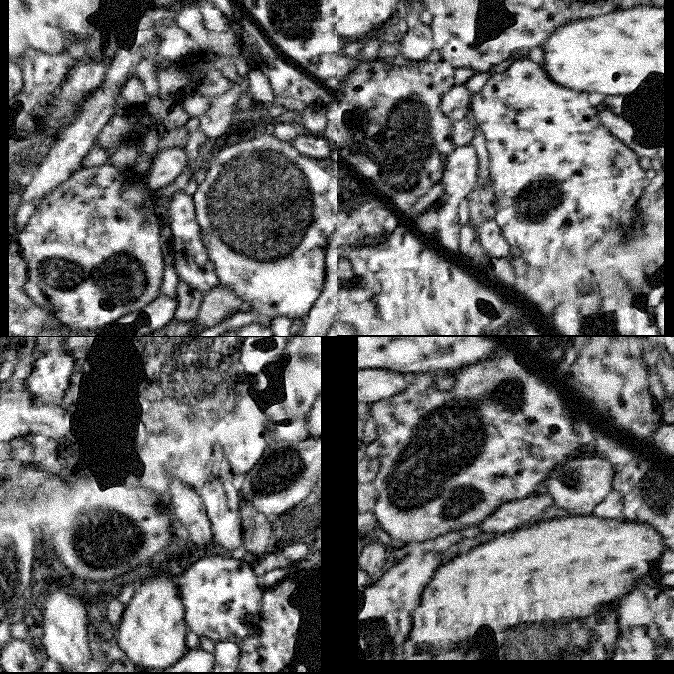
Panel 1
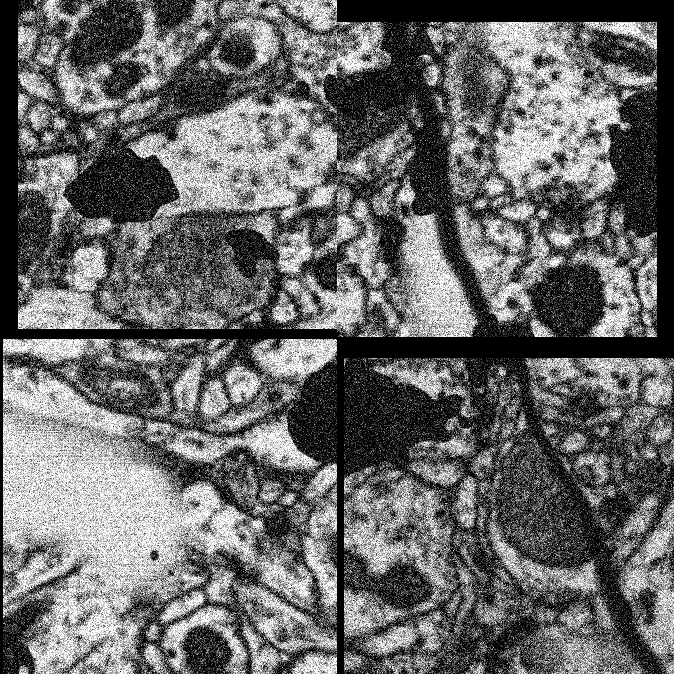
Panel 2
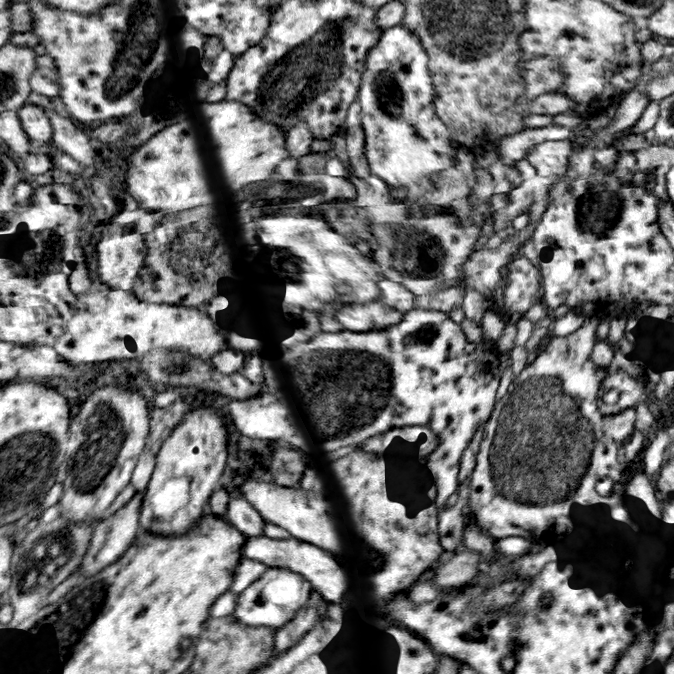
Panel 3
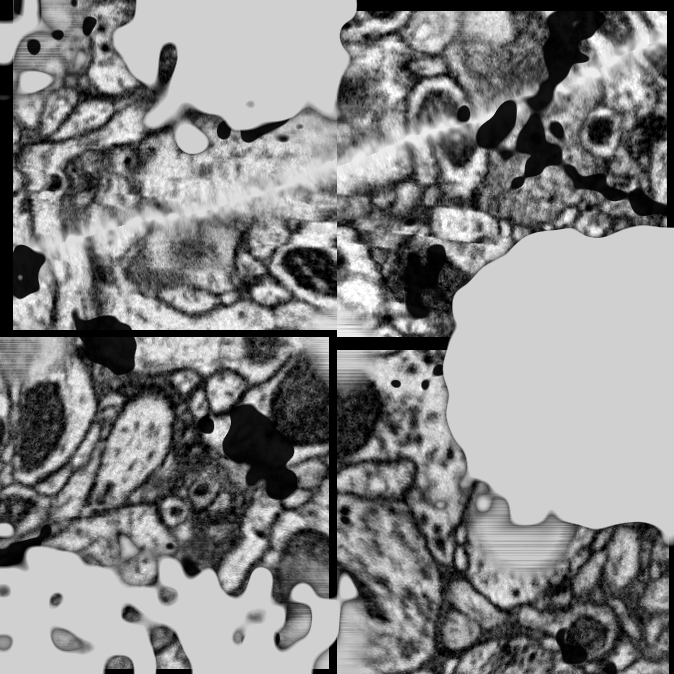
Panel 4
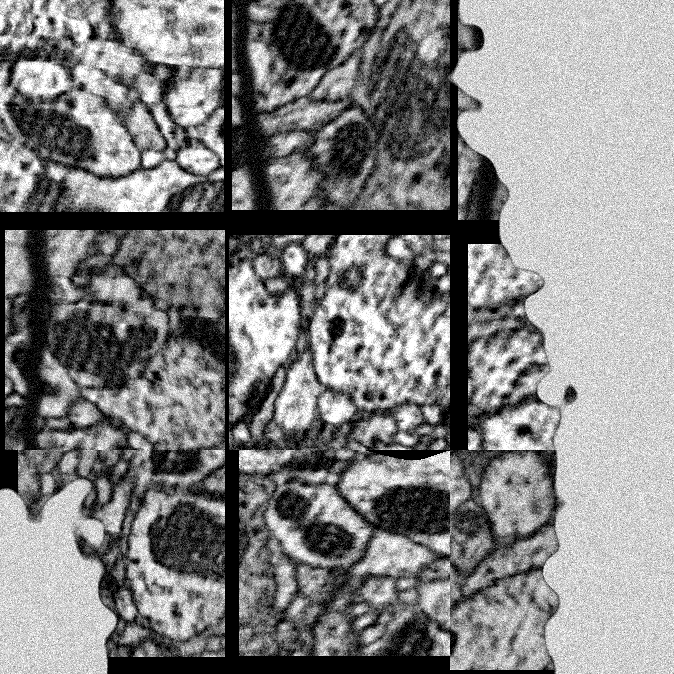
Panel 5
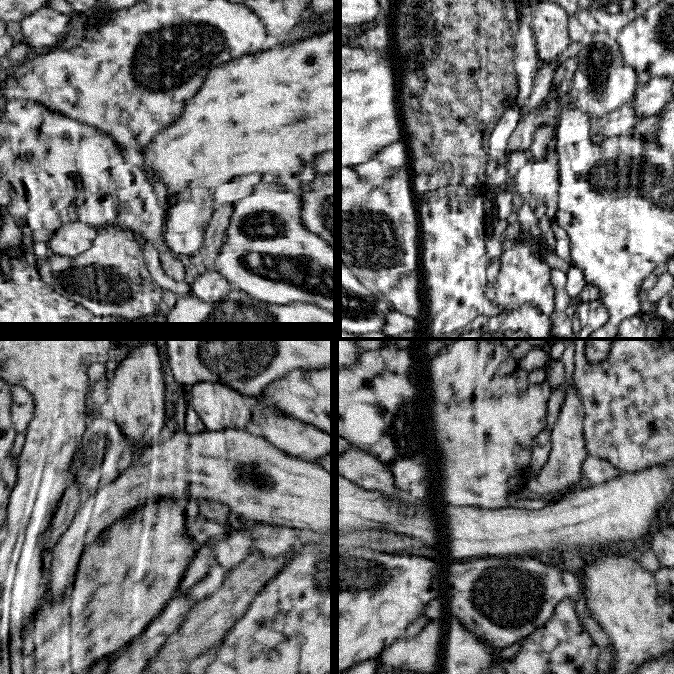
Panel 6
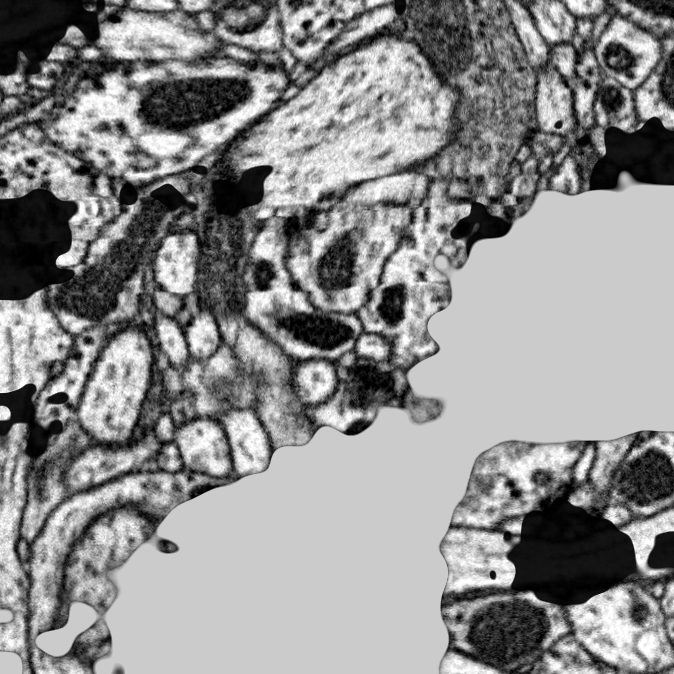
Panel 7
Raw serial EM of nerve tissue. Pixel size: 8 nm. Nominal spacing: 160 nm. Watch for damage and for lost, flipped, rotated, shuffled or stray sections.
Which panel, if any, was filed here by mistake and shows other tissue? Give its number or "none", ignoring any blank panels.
none

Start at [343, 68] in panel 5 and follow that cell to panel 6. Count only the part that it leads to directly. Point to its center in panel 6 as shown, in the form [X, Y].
[353, 8]

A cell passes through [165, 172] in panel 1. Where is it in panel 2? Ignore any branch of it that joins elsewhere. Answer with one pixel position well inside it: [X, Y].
[444, 474]

